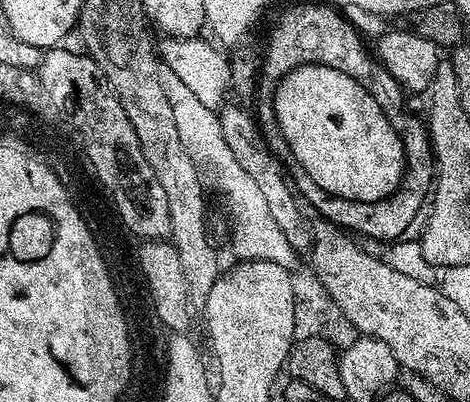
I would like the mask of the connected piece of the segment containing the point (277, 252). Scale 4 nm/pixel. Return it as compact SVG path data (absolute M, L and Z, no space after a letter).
M166 69L161 70L161 90L173 108L173 121L177 125L177 134L181 137L181 145L185 145L185 153L194 161L200 172L215 186L217 194L223 198L223 207L231 218L231 251L239 261L256 259L257 261L273 261L277 265L291 269L294 268L296 251L291 248L285 233L277 229L277 221L269 214L265 197L261 188L241 169L237 157L233 157L225 136L221 134L221 121L217 111L206 105L201 105L184 82L176 73Z

